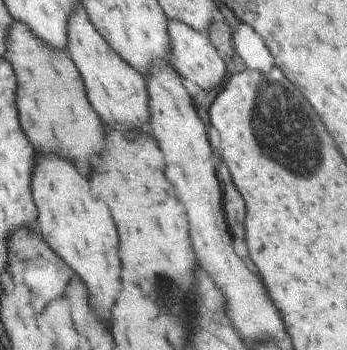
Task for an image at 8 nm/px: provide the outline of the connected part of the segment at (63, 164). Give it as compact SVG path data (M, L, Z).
M39 153L37 175L33 175L33 195L37 195L39 229L45 239L49 239L49 247L53 247L53 251L73 267L73 271L81 271L81 279L85 279L89 291L93 291L97 311L101 311L107 321L111 307L121 293L121 261L117 255L119 237L109 207L91 197L89 181L81 171L83 169L59 155Z

